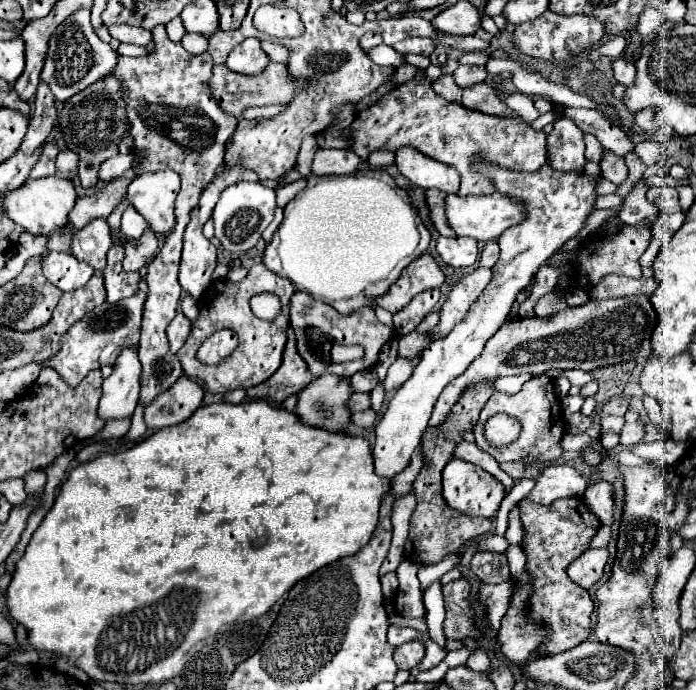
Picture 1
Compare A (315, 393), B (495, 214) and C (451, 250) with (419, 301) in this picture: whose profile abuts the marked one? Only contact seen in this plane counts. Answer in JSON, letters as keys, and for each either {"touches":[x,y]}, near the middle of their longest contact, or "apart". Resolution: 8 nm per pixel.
{"A":"apart","B":"apart","C":"apart"}

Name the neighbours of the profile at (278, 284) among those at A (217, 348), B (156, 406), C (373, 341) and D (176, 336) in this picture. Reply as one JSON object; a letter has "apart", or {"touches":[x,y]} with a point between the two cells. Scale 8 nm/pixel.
{"A":{"touches":[225,357]},"B":{"touches":[195,380]},"C":{"touches":[289,309]},"D":{"touches":[186,338]}}

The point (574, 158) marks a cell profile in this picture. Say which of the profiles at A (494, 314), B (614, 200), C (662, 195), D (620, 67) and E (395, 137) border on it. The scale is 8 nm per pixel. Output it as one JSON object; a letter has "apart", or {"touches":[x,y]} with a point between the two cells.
{"A":{"touches":[558,168]},"B":"apart","C":"apart","D":"apart","E":{"touches":[545,146]}}

